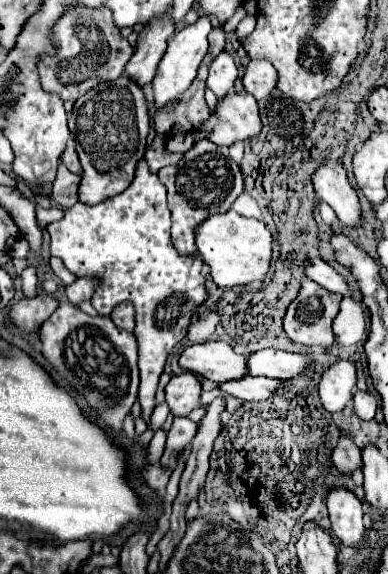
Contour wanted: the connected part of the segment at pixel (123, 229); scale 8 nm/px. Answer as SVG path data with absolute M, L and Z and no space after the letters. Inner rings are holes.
M141 160L137 164L135 178L125 192L121 192L121 194L117 194L117 196L113 196L105 202L99 202L95 206L89 206L85 202L77 202L73 208L65 210L63 220L49 224L47 232L51 236L51 256L61 258L63 264L75 276L91 276L93 280L99 282L95 292L93 292L93 298L91 298L91 304L98 314L110 316L113 308L119 302L123 302L123 300L133 302L135 322L137 322L135 324L135 338L137 338L137 346L139 346L139 372L141 372L139 404L141 404L143 420L149 422L149 418L153 414L153 406L155 406L155 390L157 390L157 384L159 384L159 376L163 374L167 356L171 354L175 344L179 344L185 338L193 314L207 300L205 278L201 274L201 266L203 266L201 256L199 254L195 254L195 256L177 254L177 250L171 242L171 214L169 214L169 206L167 206L165 186L161 186L157 174L149 170L147 162ZM177 292L185 296L185 302L183 302L181 312L179 312L179 320L169 328L157 328L157 324L155 324L157 304L161 304L169 296L175 296Z

